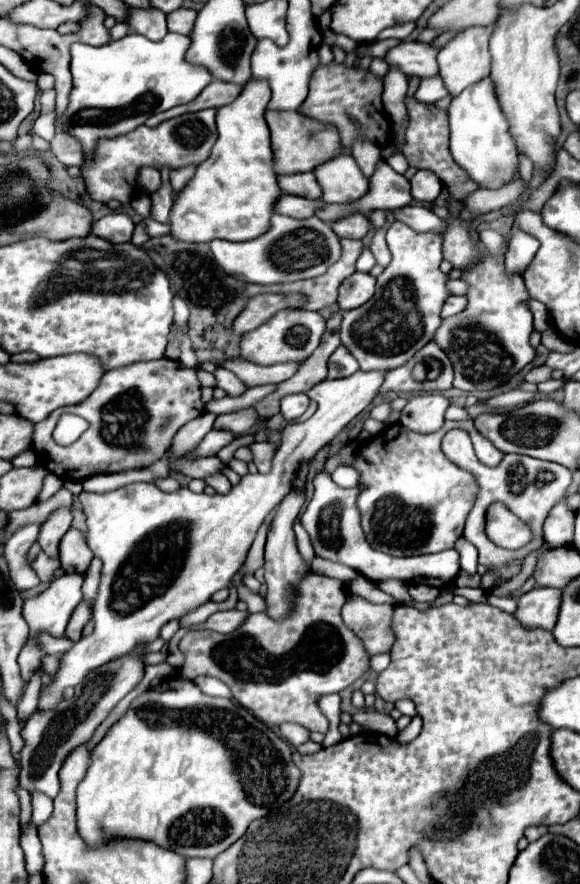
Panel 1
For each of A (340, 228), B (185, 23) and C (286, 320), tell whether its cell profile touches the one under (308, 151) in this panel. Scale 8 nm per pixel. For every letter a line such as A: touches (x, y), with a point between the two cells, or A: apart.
A: apart
B: apart
C: apart

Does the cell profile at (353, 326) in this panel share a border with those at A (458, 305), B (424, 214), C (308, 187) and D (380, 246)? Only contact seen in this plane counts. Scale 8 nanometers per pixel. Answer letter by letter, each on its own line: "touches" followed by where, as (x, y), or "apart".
A: touches (441, 307)
B: touches (415, 230)
C: apart
D: touches (388, 248)

